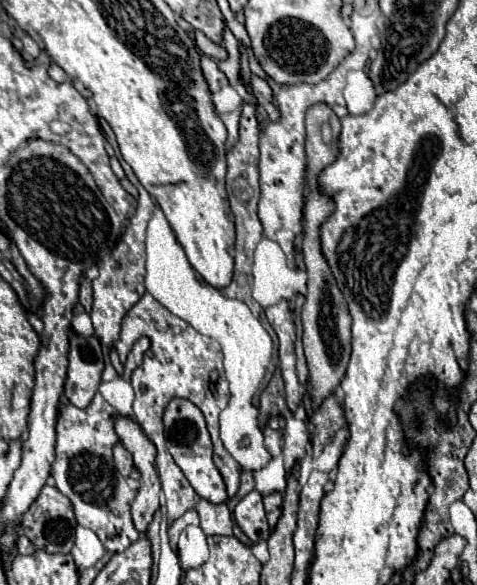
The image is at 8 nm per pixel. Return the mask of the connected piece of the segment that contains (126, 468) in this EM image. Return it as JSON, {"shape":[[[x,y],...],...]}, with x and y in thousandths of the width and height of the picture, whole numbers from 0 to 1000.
{"shape":[[[241,761],[237,764],[237,781],[241,781],[241,798],[258,815],[270,815],[279,805],[279,781],[270,778],[270,771],[258,761]]]}

